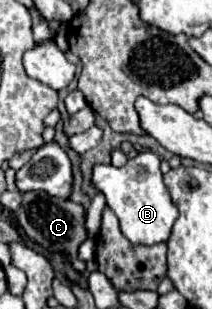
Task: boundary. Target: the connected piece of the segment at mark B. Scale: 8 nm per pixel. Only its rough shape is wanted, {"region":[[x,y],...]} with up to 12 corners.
{"region":[[143,152],[93,184],[133,244],[167,242],[179,212]]}

